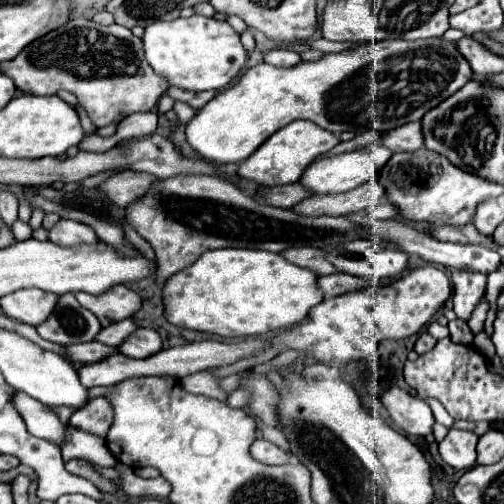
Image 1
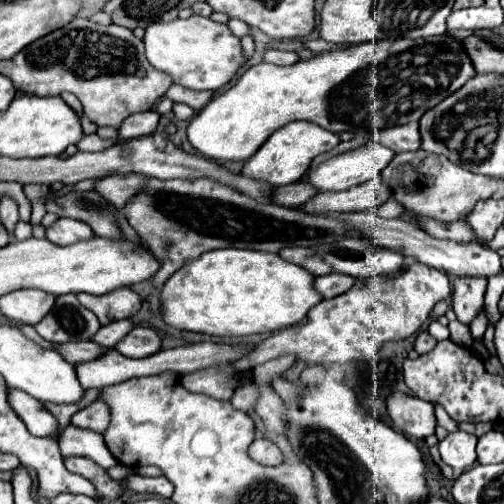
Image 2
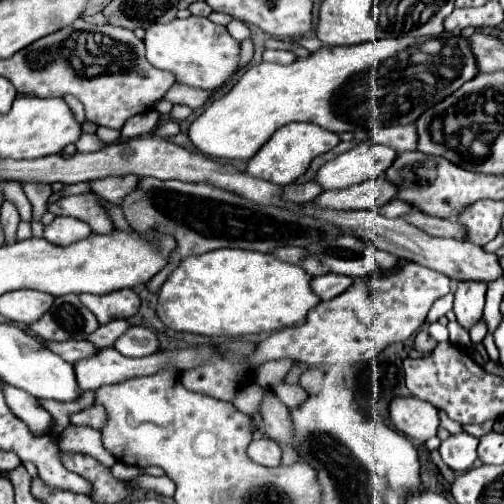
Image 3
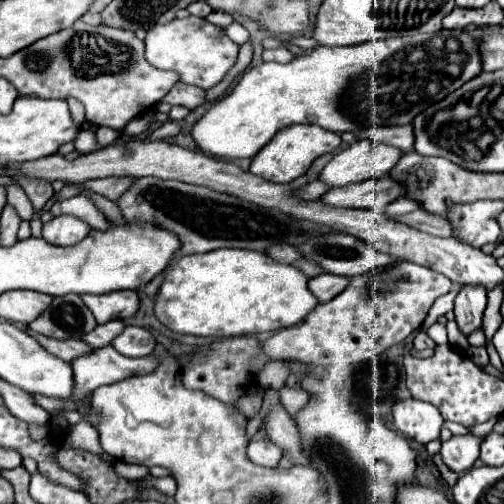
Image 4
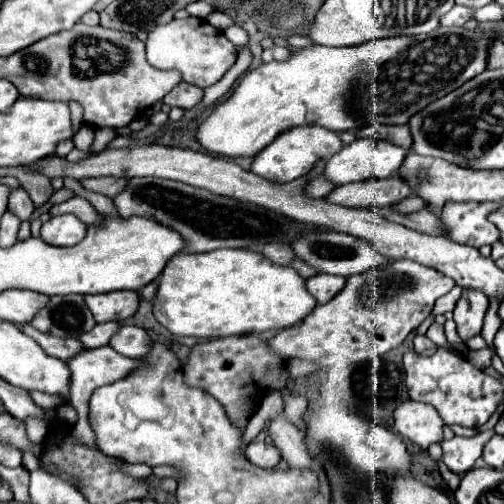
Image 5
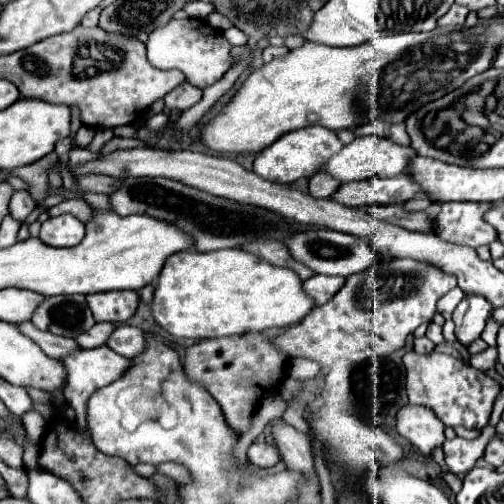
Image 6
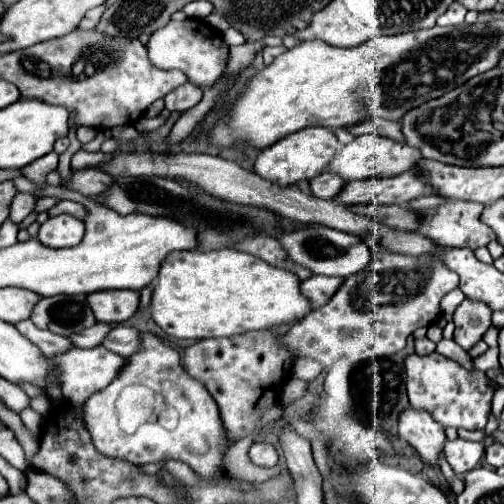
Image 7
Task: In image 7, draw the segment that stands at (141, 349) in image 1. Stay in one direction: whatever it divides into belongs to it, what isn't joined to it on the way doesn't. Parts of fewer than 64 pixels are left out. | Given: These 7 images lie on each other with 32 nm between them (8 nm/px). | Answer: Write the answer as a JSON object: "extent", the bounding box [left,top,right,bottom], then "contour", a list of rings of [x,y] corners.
{"extent":[104,326,140,358],"contour":[[[116,326],[104,338],[104,346],[108,346],[108,350],[128,358],[140,350],[140,332],[130,326]]]}

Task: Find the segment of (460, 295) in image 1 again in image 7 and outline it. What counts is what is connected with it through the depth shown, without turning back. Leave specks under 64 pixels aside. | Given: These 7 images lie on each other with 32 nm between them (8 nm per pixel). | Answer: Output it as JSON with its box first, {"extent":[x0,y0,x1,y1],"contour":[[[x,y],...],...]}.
{"extent":[454,298,492,350],"contour":[[[464,298],[464,302],[454,312],[454,324],[456,324],[454,340],[464,350],[470,350],[490,326],[490,316],[492,316],[492,310],[488,308],[488,304],[480,300]]]}

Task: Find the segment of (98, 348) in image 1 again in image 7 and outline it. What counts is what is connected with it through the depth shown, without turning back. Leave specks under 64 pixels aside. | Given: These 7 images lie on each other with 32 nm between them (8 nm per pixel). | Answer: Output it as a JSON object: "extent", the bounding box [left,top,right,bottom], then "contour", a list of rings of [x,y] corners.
{"extent":[16,320,74,358],"contour":[[[22,320],[20,324],[16,324],[16,328],[22,332],[22,336],[26,336],[28,340],[32,340],[38,348],[42,348],[42,352],[48,356],[48,358],[54,358],[54,356],[60,356],[64,352],[68,352],[70,348],[74,348],[72,340],[64,338],[64,336],[58,336],[58,334],[52,334],[48,330],[40,330],[32,324],[32,320]]]}

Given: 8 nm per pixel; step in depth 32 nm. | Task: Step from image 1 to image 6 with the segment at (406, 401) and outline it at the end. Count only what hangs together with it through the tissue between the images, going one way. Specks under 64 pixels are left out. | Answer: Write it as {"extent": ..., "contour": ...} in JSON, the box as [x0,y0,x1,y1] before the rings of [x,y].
{"extent":[396,404,444,454],"contour":[[[406,404],[396,414],[396,432],[410,440],[416,448],[420,448],[422,454],[430,454],[432,448],[442,446],[444,442],[444,424],[432,408],[418,406],[418,404]]]}

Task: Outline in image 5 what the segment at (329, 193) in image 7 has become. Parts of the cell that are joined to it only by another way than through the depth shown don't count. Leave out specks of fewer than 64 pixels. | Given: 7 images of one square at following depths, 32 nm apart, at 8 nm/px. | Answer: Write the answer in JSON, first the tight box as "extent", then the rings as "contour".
{"extent":[304,176,334,198],"contour":[[[318,176],[318,178],[314,178],[314,180],[304,188],[304,194],[306,194],[308,198],[324,198],[332,188],[334,188],[334,186],[328,184],[328,180],[324,180],[324,176]]]}

